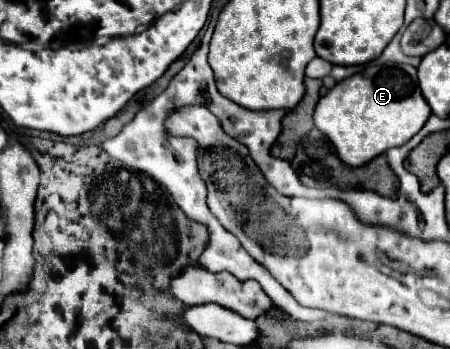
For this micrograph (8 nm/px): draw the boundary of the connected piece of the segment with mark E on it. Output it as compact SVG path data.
M366 66L362 72L338 82L320 98L314 110L314 126L334 144L338 158L352 168L368 164L394 146L406 144L422 130L430 116L424 100L416 68L400 66Z

